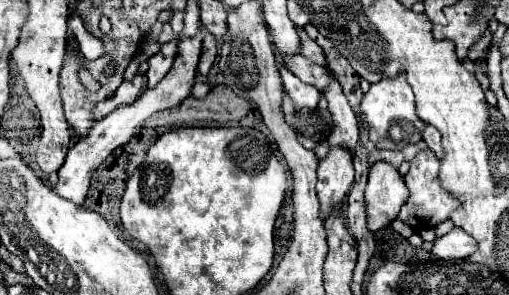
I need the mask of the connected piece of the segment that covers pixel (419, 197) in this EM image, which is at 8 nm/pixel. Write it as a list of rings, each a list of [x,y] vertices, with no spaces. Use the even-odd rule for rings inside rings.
[[[429,149],[421,151],[411,161],[411,169],[405,175],[405,183],[407,183],[407,189],[409,189],[409,199],[401,207],[399,219],[403,223],[407,223],[409,227],[413,227],[415,231],[425,229],[425,227],[437,227],[439,223],[443,223],[445,219],[449,219],[449,215],[461,205],[461,201],[455,199],[453,193],[449,193],[447,189],[443,189],[443,185],[439,181],[439,159],[433,153],[429,153]]]

